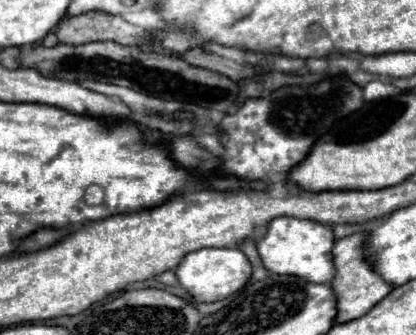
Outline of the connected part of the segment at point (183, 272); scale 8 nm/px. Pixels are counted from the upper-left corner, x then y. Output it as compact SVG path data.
M201 248L197 252L187 254L183 262L177 266L175 274L179 284L197 302L217 302L241 290L249 282L253 274L253 266L239 248Z

